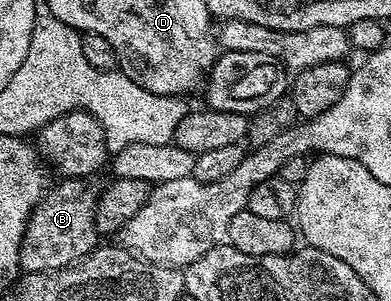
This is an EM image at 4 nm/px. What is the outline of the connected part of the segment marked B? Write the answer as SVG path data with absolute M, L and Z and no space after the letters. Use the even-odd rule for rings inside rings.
M98 175L60 179L60 184L56 188L54 185L32 210L19 255L19 267L23 272L52 272L58 268L67 268L95 251L101 239L95 221L97 202L105 187L104 181L99 179Z

